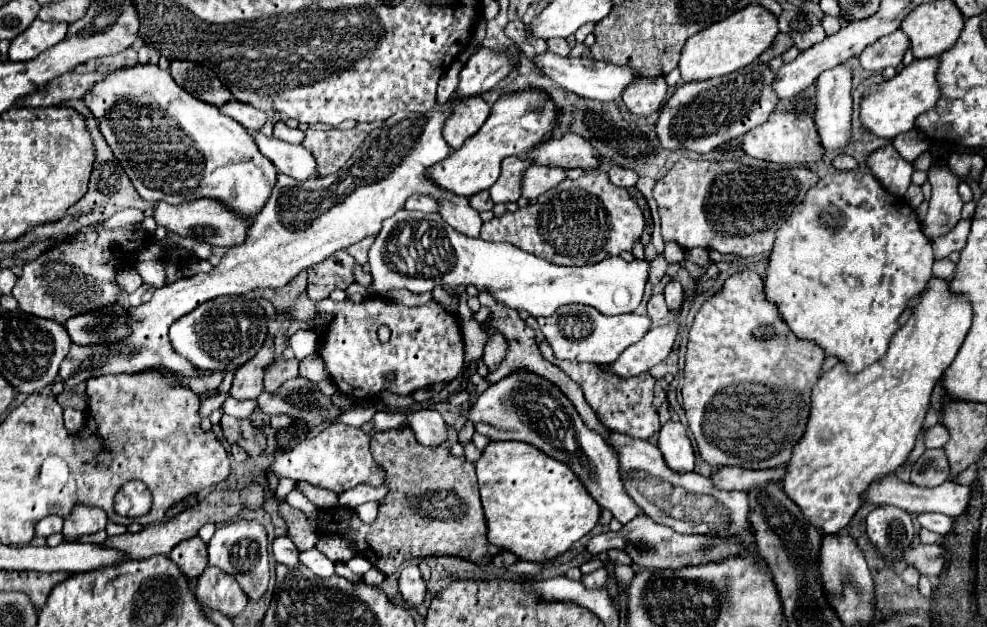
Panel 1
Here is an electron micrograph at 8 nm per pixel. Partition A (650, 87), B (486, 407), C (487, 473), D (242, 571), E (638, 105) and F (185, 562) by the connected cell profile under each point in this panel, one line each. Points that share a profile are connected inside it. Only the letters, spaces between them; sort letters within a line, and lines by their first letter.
A E
B
C
D
F

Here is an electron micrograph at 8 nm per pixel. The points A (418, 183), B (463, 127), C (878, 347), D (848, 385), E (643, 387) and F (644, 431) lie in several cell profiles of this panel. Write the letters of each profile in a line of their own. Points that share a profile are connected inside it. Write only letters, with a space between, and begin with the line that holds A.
A
B
C
D
E F

